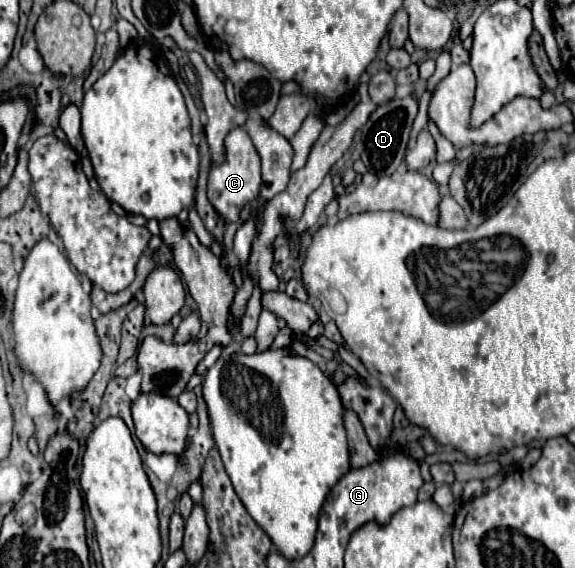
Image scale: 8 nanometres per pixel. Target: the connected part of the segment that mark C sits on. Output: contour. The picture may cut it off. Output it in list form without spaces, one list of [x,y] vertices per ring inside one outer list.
[[[237,127],[225,139],[225,163],[211,167],[209,183],[207,183],[207,199],[227,223],[235,223],[235,221],[239,221],[241,209],[247,203],[257,201],[259,189],[261,189],[259,155],[257,155],[249,135],[241,127]]]

